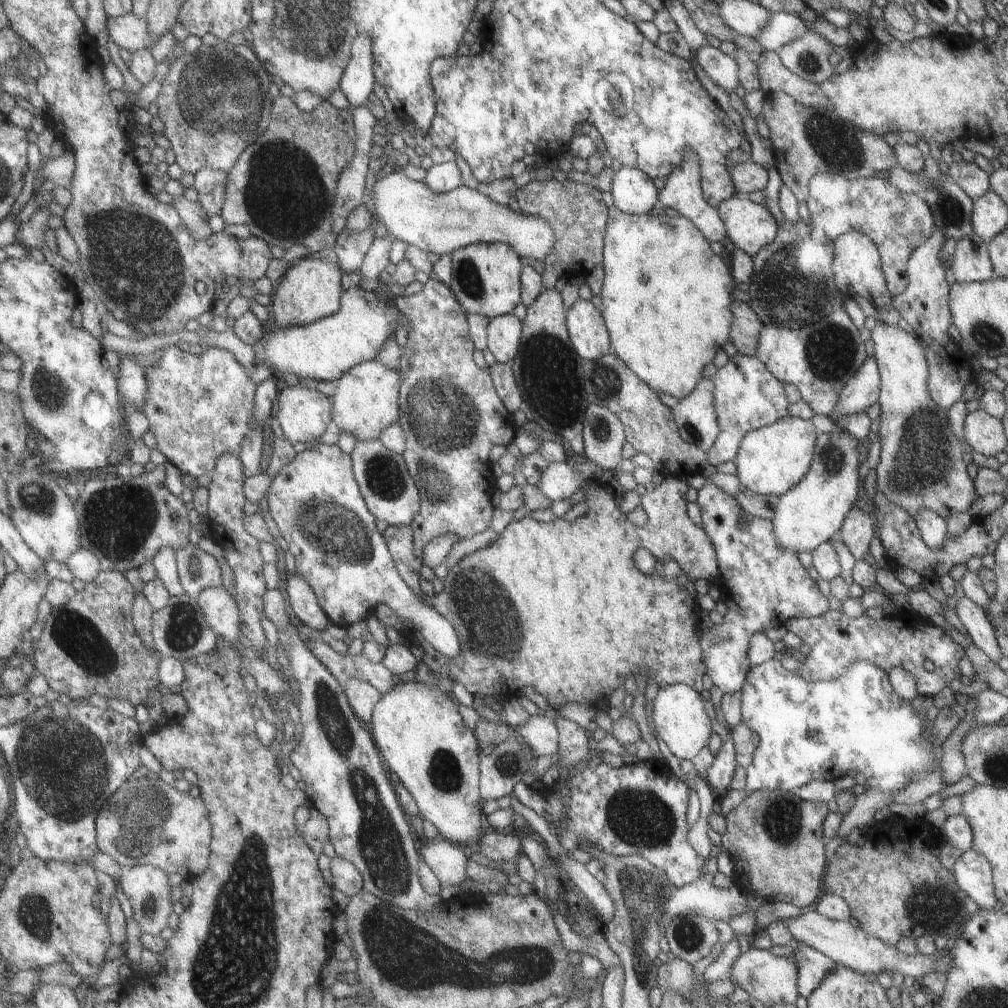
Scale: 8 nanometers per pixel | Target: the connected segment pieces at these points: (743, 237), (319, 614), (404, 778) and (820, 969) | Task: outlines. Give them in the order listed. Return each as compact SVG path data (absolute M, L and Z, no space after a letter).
M736 194L723 200L716 208L727 230L727 243L754 256L772 242L779 228L768 208Z
M302 573L290 574L287 587L289 598L294 614L308 627L317 632L324 632L332 625L332 620L321 605L321 599L317 592L308 584L308 580Z
M421 660L417 672L417 680L401 683L398 688L383 694L384 698L376 706L372 717L373 735L377 745L383 752L386 765L401 780L412 796L416 798L422 815L431 821L443 838L450 839L463 847L475 845L480 840L480 798L478 798L478 740L474 730L466 724L458 702L453 694L454 678L440 672L430 670Z
M804 943L794 950L792 956L798 968L797 991L804 998L808 998L821 980L836 968L836 963L828 956Z

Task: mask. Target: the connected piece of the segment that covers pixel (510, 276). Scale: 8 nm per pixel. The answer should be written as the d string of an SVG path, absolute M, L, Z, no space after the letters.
M480 242L459 248L453 252L452 257L452 292L458 296L460 304L466 308L468 314L480 314L491 319L512 313L521 302L521 272L524 265L518 252L514 252L514 248L502 242Z

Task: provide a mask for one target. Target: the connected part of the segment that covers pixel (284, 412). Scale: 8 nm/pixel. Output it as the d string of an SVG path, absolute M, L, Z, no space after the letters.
M284 385L275 413L285 436L294 444L298 444L298 442L320 441L326 431L333 428L334 411L335 406L331 396L300 385Z

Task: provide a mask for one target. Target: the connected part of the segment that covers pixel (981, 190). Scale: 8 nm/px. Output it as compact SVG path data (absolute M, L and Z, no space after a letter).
M959 156L950 160L947 175L958 183L958 186L972 198L976 200L990 189L988 174L980 169L976 163L964 161Z

